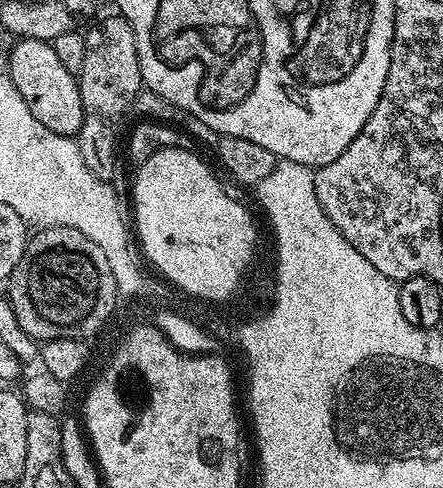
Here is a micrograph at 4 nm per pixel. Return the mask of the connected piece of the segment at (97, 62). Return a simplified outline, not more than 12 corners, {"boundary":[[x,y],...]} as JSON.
{"boundary":[[131,23],[86,31],[77,135],[89,172],[115,174],[119,121],[144,89]]}

